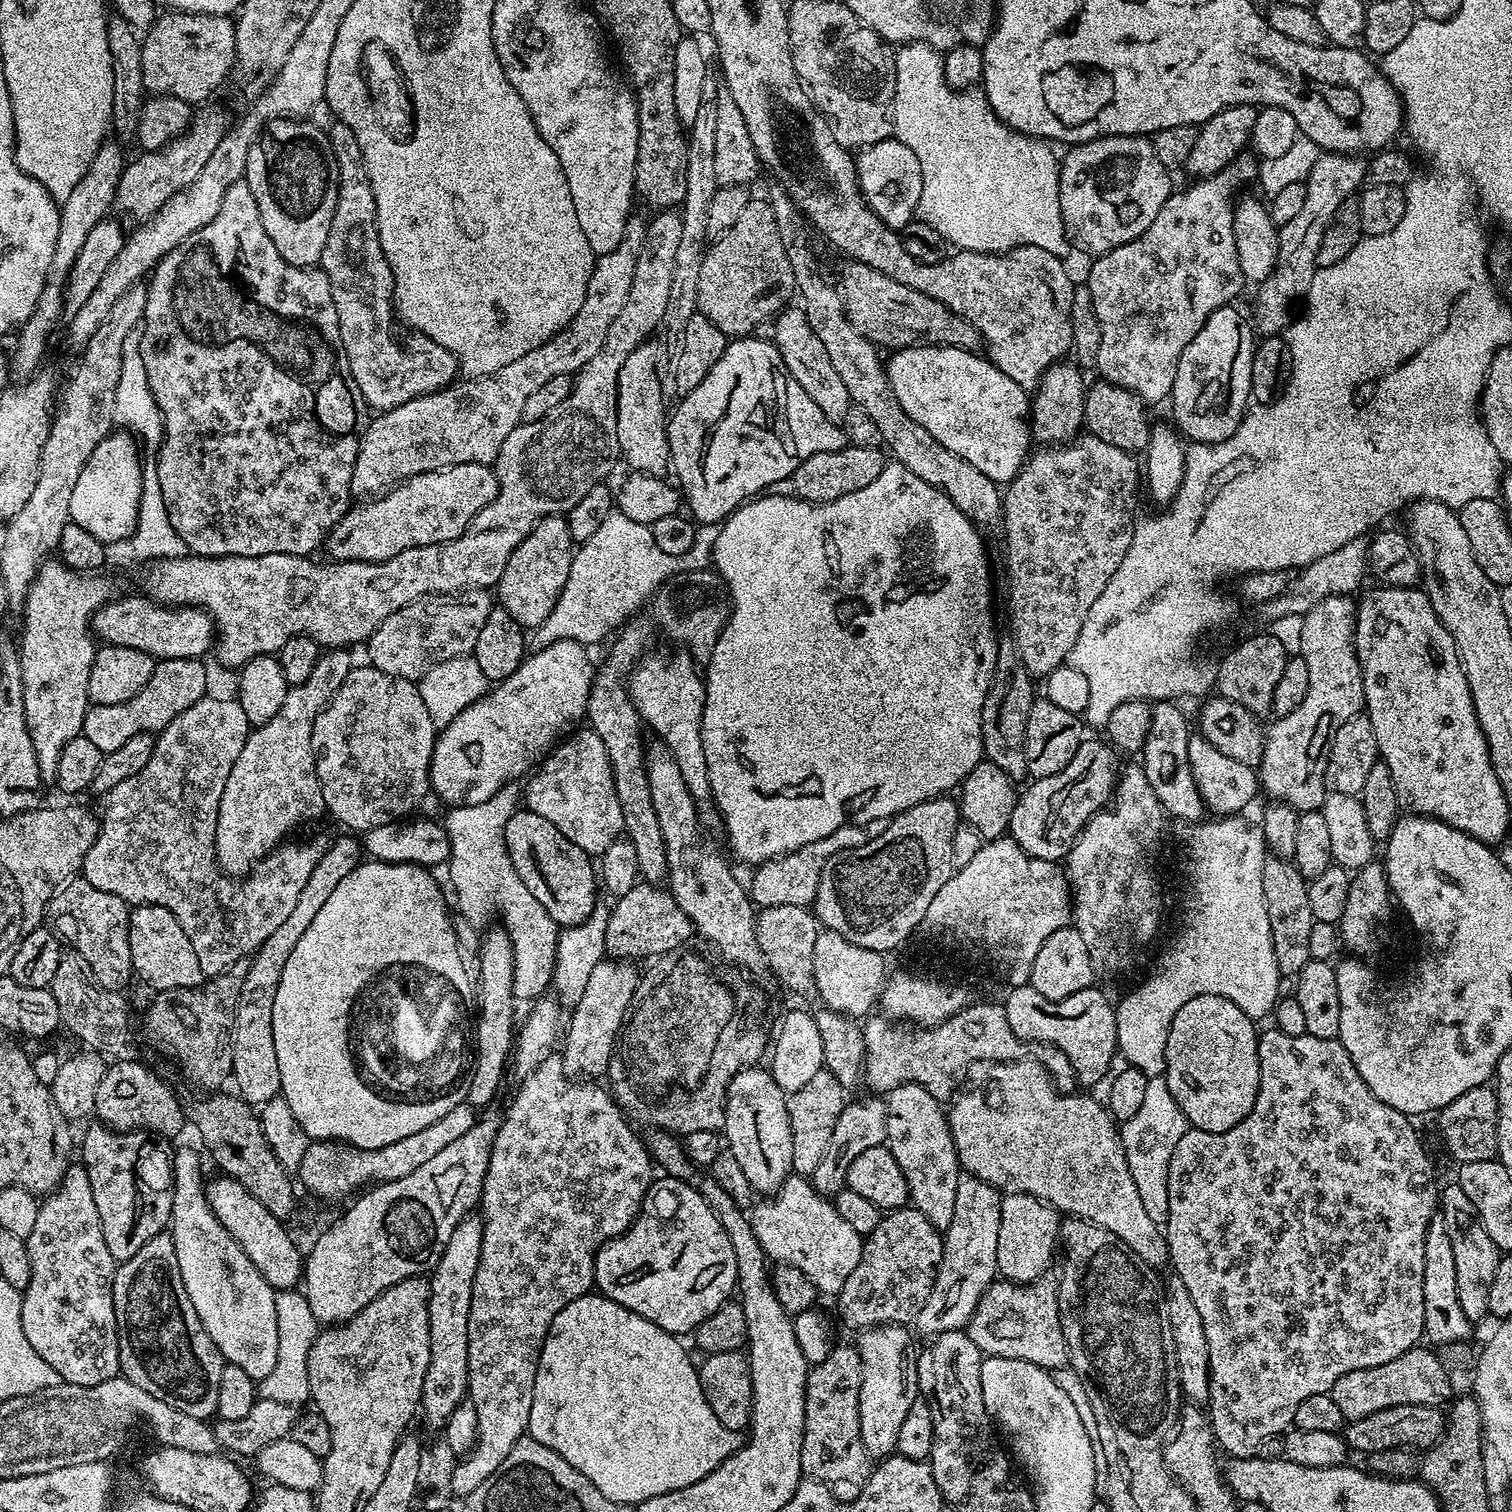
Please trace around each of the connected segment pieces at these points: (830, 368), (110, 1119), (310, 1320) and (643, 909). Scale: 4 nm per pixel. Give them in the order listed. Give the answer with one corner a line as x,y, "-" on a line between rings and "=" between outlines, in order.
788,306
775,317
776,339
774,341
777,350
782,354
782,362
786,362
786,370
814,398
818,410
830,418
830,422
840,424
846,418
846,410
853,407
850,394
846,390
846,385
842,383
842,378
838,378
834,366
830,363
830,354
826,354
826,349
822,346
818,334
810,330
810,322
806,318
803,307
=
120,1058
104,1069
102,1086
98,1086
95,1119
118,1132
155,1132
171,1138
186,1128
186,1108
180,1105
176,1092
156,1072
133,1058
=
282,1290
276,1295
275,1314
278,1321
278,1362
270,1375
259,1381
258,1394
261,1399
283,1402
299,1407
309,1401
309,1352
316,1341
320,1325
311,1313
310,1304
298,1290
=
641,882
634,890
615,897
608,914
608,926
604,931
604,950
612,958
659,958
683,949
683,944
694,936
692,920
680,909
667,887

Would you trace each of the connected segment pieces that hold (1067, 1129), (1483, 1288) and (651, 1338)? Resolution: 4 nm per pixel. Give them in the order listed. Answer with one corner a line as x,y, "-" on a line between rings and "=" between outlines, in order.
1031,1058
1027,1060
979,1060
972,1064
966,1077
966,1087
951,1101
950,1107
947,1109
948,1125
952,1131
954,1146
956,1147
956,1158
960,1162
961,1169
969,1176
982,1178
982,1182
994,1186
997,1190
1027,1192
1029,1196
1037,1196
1039,1200
1051,1204
1057,1212
1065,1217
1089,1220
1091,1224
1102,1226
1106,1230
1110,1230
1112,1234
1118,1234
1118,1238
1122,1238
1122,1242
1126,1242
1126,1246
1130,1246
1130,1250
1134,1250
1134,1254
1138,1254
1142,1258
1142,1262
1146,1262
1151,1268
1163,1269
1163,1264
1165,1266
1169,1263
1168,1238
1165,1229
1156,1224
1154,1218
1150,1218
1150,1214
1146,1214
1146,1209
1142,1206
1138,1186
1134,1186
1134,1178
1130,1174
1130,1166
1126,1162
1126,1154
1120,1141
1117,1121
1112,1119
1112,1114
1107,1107
1091,1094
1080,1095
1059,1092
1052,1075
1039,1062
=
1452,1182
1445,1188
1443,1185
1438,1196
1438,1216
1446,1222
1450,1243
1454,1246
1454,1270
1458,1270
1458,1302
1462,1302
1462,1311
1468,1320
1479,1322
1488,1316
1490,1286
1494,1282
1495,1272
1498,1271
1501,1250
1494,1238
1486,1234
1482,1222
1476,1217
1474,1202
1466,1198
1466,1190
1462,1190
1459,1182
=
589,1294
570,1302
558,1314
554,1314
554,1322
550,1322
550,1330
542,1342
542,1350
538,1358
538,1370
534,1378
534,1398
530,1402
530,1418
528,1419
527,1435
534,1437
542,1446
550,1446
554,1454
562,1454
578,1474
586,1474
610,1502
622,1502
633,1506
646,1502
646,1498
658,1498
658,1494
670,1494
670,1490
682,1490
710,1474
723,1460
733,1456
739,1450
742,1436
739,1432
726,1430
714,1410
710,1410
710,1402
706,1402
706,1394
702,1394
702,1382
697,1365
692,1364
688,1352
679,1344
673,1333
654,1326
646,1318
626,1310
626,1306
618,1306
610,1298
599,1294

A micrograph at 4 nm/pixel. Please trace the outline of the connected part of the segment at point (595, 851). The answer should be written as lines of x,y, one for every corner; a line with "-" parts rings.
585,730
571,736
553,748
538,770
531,773
532,781
522,792
522,800
528,803
525,804
527,811
542,814
542,818
558,826
574,846
593,858
599,858
618,838
617,833
608,832
608,804
616,804
612,763
596,732

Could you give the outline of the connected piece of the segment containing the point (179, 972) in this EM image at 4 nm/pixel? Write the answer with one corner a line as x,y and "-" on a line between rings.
137,904
128,917
130,926
130,958
132,970
152,987
152,990
174,990
175,988
199,988
206,977
202,966
198,966
198,954
186,938
186,930
178,926
178,918
157,904

